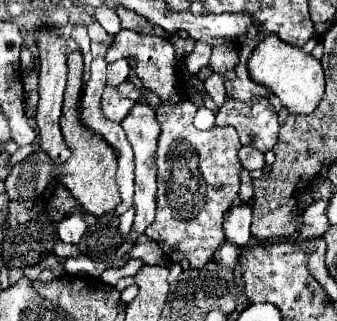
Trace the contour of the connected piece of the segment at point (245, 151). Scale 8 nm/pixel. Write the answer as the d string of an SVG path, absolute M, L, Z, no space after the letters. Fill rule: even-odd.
M243 146L239 150L239 158L241 158L241 166L245 170L259 170L265 166L265 160L263 160L263 154L253 150L251 146Z

